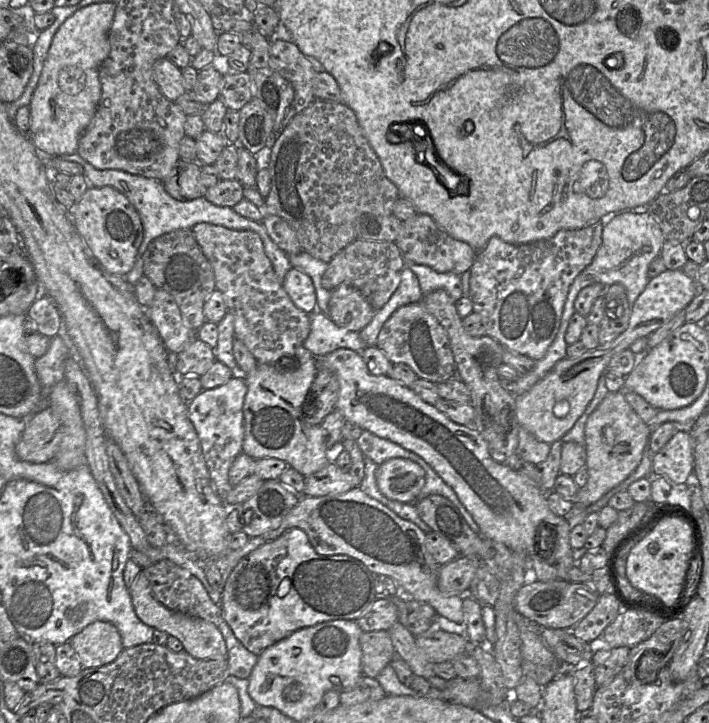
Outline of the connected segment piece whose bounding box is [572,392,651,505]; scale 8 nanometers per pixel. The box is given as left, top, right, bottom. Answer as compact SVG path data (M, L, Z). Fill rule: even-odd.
M608 392L585 425L586 468L588 481L572 500L574 504L591 505L624 481L639 465L648 447L650 427L626 401L622 392Z

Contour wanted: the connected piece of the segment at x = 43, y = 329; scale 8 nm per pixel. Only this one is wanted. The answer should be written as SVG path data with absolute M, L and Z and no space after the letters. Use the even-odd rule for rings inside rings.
M42 292L41 295L30 306L27 312L27 317L37 324L38 333L49 338L52 338L58 334L61 328L61 320L63 324L63 319L58 307L44 292Z

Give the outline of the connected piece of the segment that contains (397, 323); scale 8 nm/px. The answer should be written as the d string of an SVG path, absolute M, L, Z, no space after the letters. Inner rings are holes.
M421 301L398 308L382 327L376 346L393 364L410 366L419 378L438 384L457 377L447 332Z

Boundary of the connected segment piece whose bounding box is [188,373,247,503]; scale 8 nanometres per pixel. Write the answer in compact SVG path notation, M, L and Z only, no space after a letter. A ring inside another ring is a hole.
M235 373L227 383L221 386L212 389L202 389L202 391L188 403L188 416L197 432L211 481L216 493L225 503L226 497L232 489L228 481L229 469L235 458L242 453L244 439L243 404L246 393L247 383L245 375Z

